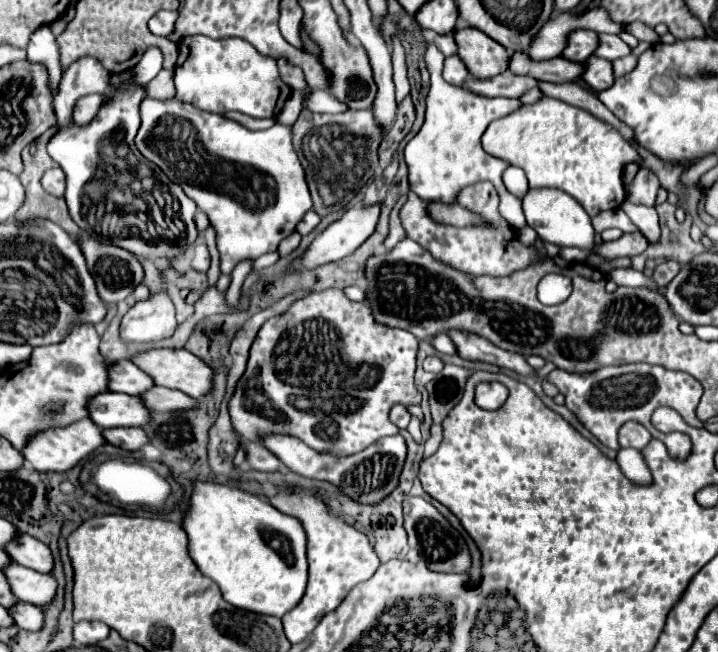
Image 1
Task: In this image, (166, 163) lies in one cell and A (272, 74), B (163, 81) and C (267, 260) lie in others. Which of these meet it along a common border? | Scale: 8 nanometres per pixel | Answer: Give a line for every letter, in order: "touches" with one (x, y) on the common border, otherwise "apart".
A: touches (197, 107)
B: touches (159, 99)
C: touches (264, 253)

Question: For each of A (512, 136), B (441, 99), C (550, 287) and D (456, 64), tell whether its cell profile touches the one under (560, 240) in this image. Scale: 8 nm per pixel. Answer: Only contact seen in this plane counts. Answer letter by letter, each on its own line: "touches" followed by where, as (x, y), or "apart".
A: touches (568, 194)
B: touches (523, 211)
C: apart
D: apart

